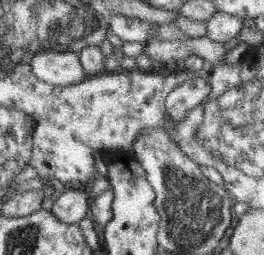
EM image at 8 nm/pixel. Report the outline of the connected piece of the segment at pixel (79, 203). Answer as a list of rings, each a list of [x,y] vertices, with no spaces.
[[[69,186],[64,193],[54,201],[51,213],[66,224],[76,224],[86,218],[89,211],[91,194],[88,190],[78,191]]]

